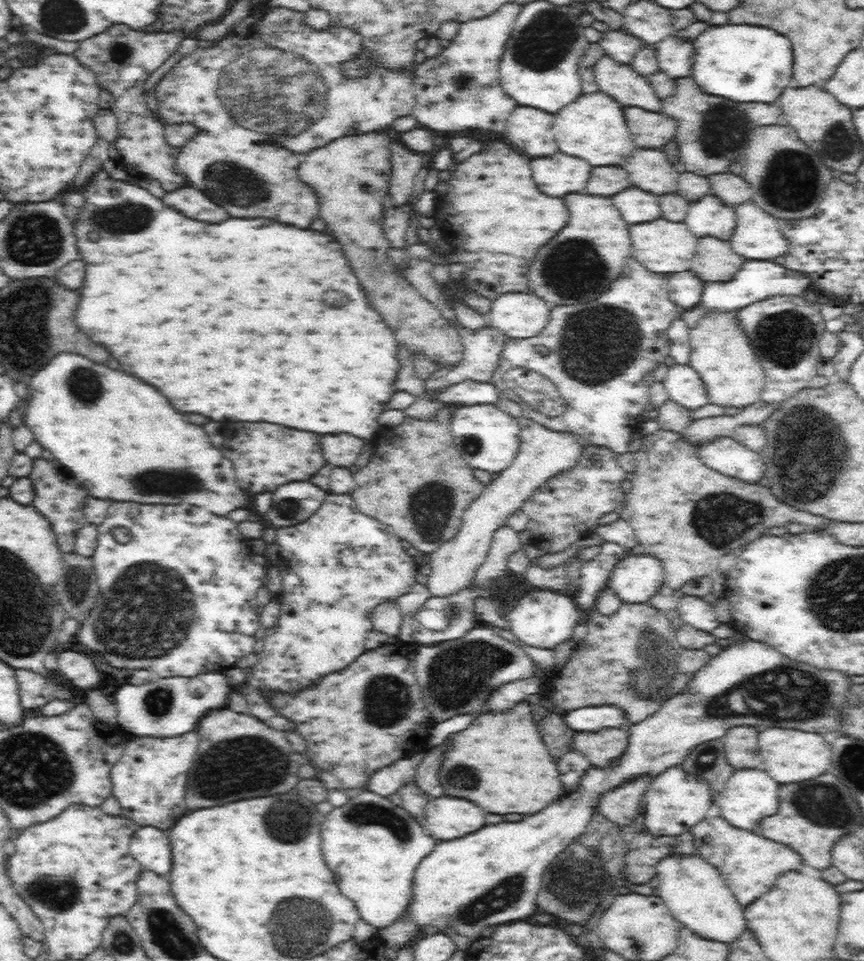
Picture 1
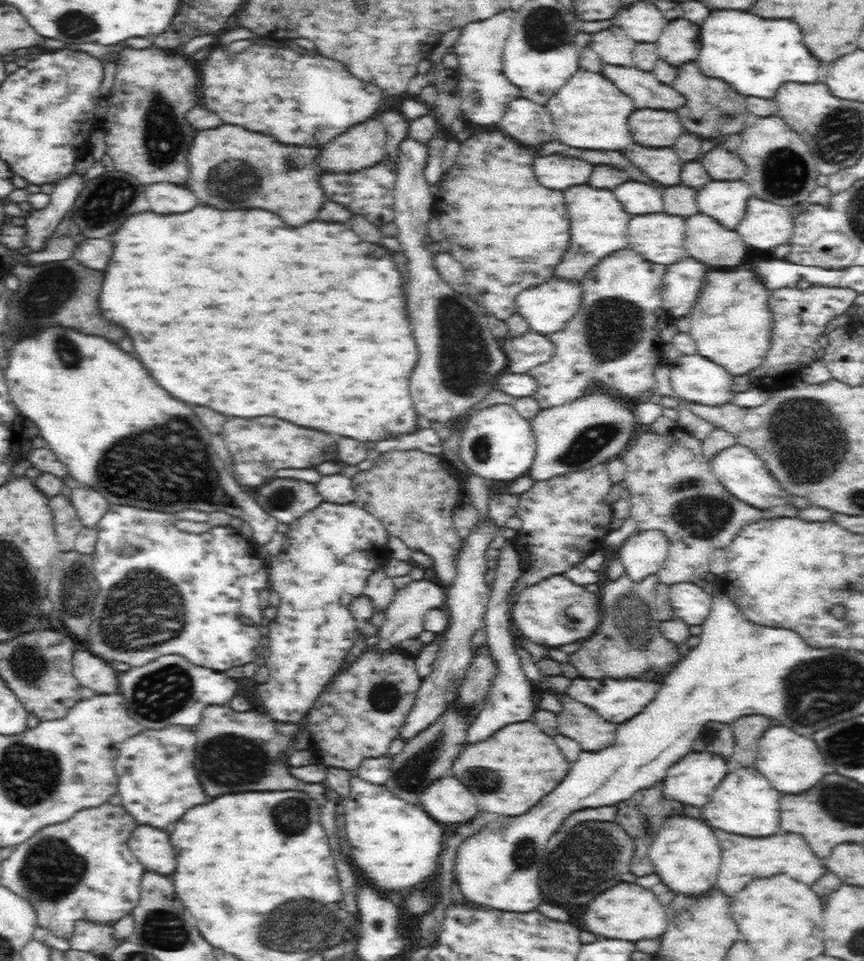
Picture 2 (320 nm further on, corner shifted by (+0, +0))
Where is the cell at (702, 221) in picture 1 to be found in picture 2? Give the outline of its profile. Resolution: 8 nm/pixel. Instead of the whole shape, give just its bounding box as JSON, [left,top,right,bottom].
[696,181,752,230]

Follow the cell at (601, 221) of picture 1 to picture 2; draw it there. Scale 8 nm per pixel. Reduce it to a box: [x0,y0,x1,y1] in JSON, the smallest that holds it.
[552,186,633,283]

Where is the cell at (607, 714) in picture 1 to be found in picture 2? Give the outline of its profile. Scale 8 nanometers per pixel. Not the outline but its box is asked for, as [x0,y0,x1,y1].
[565,679,659,725]

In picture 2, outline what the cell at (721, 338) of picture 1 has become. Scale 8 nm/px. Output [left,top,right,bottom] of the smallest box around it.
[688,266,772,379]

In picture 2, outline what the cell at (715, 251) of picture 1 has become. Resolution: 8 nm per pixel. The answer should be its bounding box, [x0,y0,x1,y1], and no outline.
[685,212,748,268]

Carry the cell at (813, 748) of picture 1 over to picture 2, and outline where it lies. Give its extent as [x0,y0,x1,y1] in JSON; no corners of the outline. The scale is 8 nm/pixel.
[754,726,828,794]

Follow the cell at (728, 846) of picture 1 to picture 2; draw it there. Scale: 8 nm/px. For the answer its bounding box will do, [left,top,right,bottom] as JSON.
[687,808,824,896]

